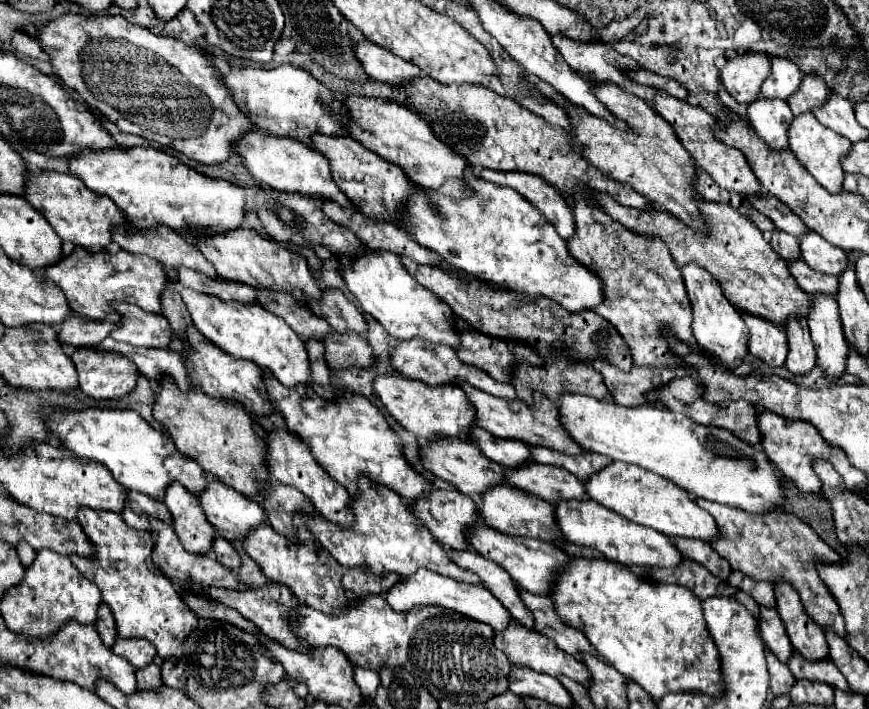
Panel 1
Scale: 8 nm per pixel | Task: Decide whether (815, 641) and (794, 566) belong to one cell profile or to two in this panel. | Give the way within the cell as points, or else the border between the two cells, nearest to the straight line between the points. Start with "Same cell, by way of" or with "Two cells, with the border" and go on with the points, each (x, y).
Two cells, with the border (774, 586), (780, 582), (791, 585), (798, 593), (801, 603), (805, 608), (805, 613), (825, 632)

